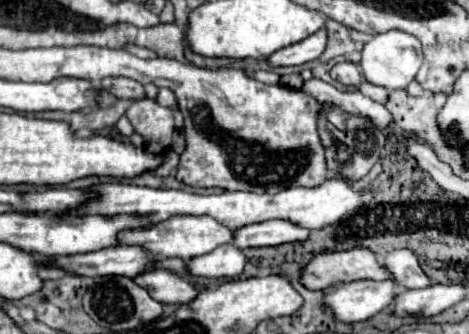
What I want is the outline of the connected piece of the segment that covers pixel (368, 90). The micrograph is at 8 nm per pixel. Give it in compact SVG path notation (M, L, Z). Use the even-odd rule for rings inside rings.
M364 82L364 84L360 86L360 92L362 92L364 96L380 102L380 104L386 104L386 98L390 96L390 90L386 90L384 86L374 86L374 84L368 84L368 82Z

